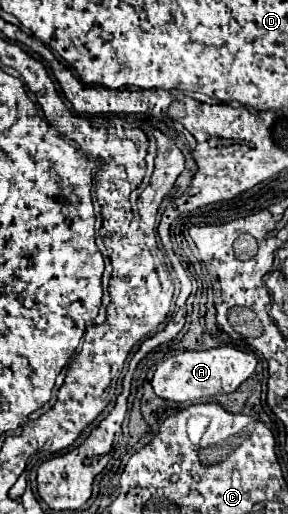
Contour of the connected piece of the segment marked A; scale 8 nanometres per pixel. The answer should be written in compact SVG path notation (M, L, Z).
M215 347L209 351L183 351L163 361L153 375L153 389L167 401L203 401L235 391L257 367L257 359L235 347Z

